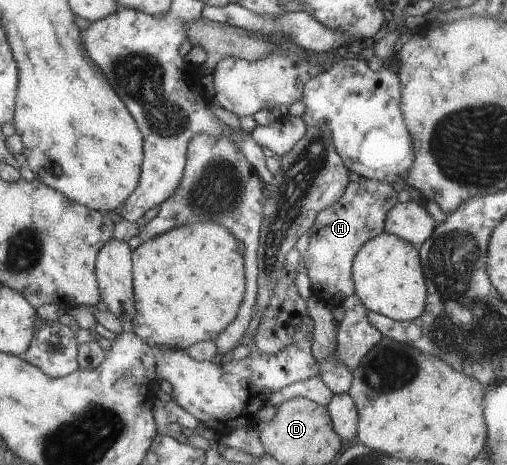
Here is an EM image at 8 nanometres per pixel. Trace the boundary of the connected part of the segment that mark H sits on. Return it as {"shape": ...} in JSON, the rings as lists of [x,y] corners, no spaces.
{"shape":[[[374,179],[349,180],[342,198],[316,216],[308,230],[309,246],[303,253],[303,264],[311,280],[313,295],[327,307],[336,308],[355,294],[352,276],[353,260],[362,245],[385,232],[388,211],[398,203],[398,191],[391,184]]]}

